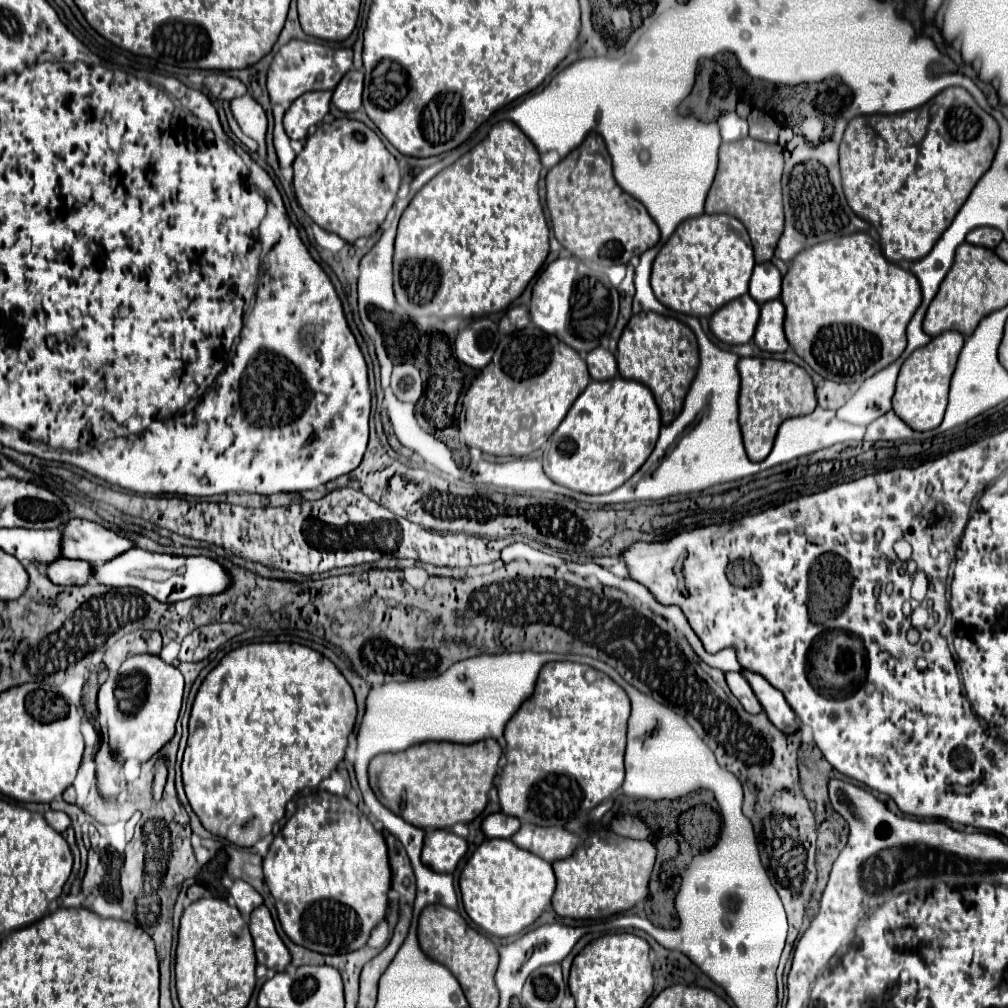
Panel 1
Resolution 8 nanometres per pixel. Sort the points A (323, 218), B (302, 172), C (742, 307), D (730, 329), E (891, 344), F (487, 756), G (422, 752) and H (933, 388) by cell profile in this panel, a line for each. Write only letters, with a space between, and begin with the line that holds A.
A B
C D
E
F G
H

